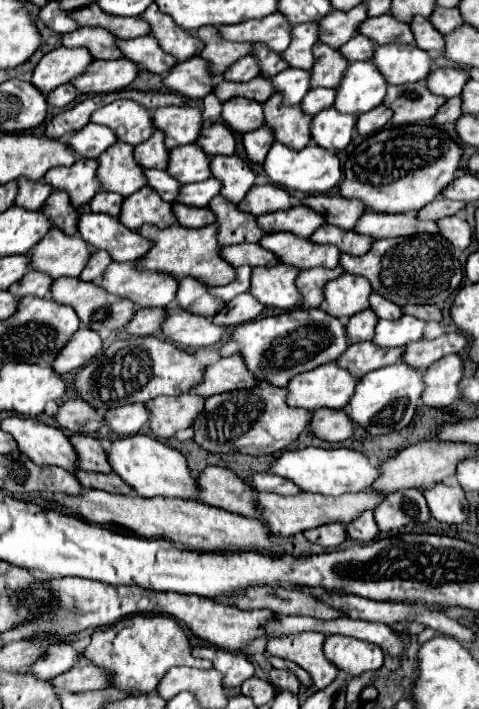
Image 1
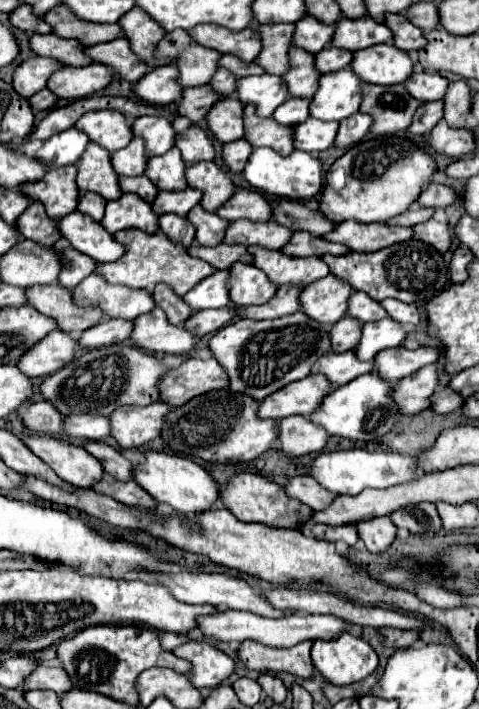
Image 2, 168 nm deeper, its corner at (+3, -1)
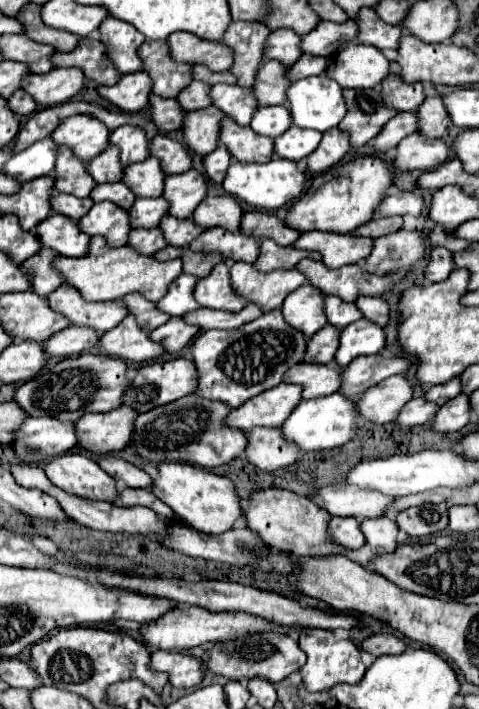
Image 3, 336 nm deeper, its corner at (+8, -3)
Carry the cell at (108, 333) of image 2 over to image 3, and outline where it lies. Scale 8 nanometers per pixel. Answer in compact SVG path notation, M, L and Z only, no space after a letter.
M70 325L64 331L58 331L56 335L52 335L48 341L44 341L42 347L48 357L70 357L96 347L98 337L100 335L90 327Z

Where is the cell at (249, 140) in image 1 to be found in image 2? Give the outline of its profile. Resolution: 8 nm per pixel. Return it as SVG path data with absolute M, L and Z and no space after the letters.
M237 139L233 143L225 143L223 147L223 161L231 171L243 171L245 161L249 161L249 153L253 147L245 139Z

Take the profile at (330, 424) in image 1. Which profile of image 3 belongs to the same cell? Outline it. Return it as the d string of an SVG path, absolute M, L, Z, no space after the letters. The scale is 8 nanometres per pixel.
M256 427L246 433L248 445L244 449L244 459L254 467L272 473L300 459L296 445L286 443L282 433L274 427Z

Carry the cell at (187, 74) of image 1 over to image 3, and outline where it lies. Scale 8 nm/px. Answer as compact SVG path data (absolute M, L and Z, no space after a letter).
M144 71L122 75L112 87L98 87L100 97L122 109L124 113L138 113L148 105L148 95L152 91L152 79Z

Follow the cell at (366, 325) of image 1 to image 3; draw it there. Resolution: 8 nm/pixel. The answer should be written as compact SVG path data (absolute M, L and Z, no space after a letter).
M326 325L322 327L310 341L308 351L304 355L304 363L330 363L334 359L336 347L338 347L340 329Z

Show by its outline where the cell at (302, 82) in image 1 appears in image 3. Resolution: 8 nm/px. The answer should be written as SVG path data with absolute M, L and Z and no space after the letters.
M214 85L210 87L212 105L216 105L224 115L232 117L238 125L250 125L252 113L258 109L252 89L238 85Z

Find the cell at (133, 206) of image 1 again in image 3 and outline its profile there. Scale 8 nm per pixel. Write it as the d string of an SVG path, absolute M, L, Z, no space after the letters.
M110 201L92 205L88 215L76 223L86 235L102 235L108 247L122 247L128 241L128 213Z

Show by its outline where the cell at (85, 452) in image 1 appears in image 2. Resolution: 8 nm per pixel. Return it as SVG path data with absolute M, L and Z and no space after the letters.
M85 441L83 447L97 457L97 461L101 461L103 471L107 475L111 475L117 481L129 481L131 479L131 461L127 461L117 449L99 443L99 441Z

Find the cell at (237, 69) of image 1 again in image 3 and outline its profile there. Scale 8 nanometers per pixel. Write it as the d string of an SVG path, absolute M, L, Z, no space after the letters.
M192 81L188 87L184 87L184 91L180 91L180 95L176 99L182 105L182 109L188 113L188 111L208 107L208 103L210 103L208 91L210 91L210 85L200 83L200 81Z

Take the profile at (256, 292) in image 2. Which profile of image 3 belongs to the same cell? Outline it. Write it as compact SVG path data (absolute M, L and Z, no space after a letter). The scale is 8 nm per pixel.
M216 263L208 277L196 281L194 299L200 303L200 307L232 313L244 309L246 305L246 301L240 299L240 295L236 295L230 287L230 269L226 267L226 263Z

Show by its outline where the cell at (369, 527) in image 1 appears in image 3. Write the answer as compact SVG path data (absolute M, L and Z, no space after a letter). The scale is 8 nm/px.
M390 517L380 519L362 519L362 533L372 549L372 553L392 553L396 549L396 535L398 535L396 521Z

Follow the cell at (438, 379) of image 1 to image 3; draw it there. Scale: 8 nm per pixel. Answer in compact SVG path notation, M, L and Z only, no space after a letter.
M394 375L376 383L376 387L370 387L356 401L356 411L364 421L390 423L396 419L400 409L410 399L412 399L412 387L406 375Z

